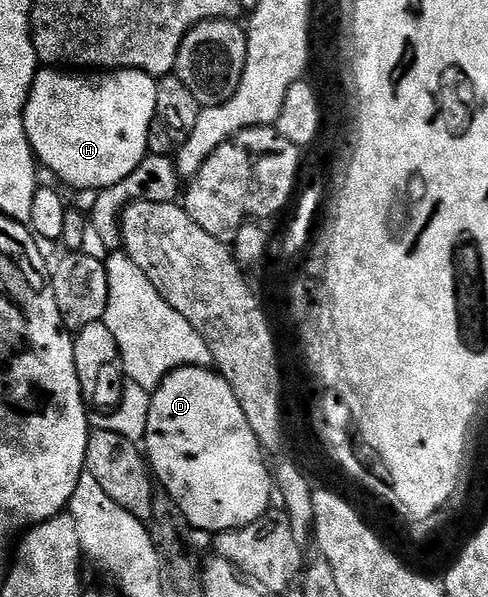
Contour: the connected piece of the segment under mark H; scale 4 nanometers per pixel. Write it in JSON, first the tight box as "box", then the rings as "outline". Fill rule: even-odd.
{"box":[24,66,157,190],"outline":[[[52,66],[39,69],[24,111],[32,152],[68,188],[101,190],[129,178],[149,155],[148,135],[156,119],[157,77],[133,68],[77,74]]]}

